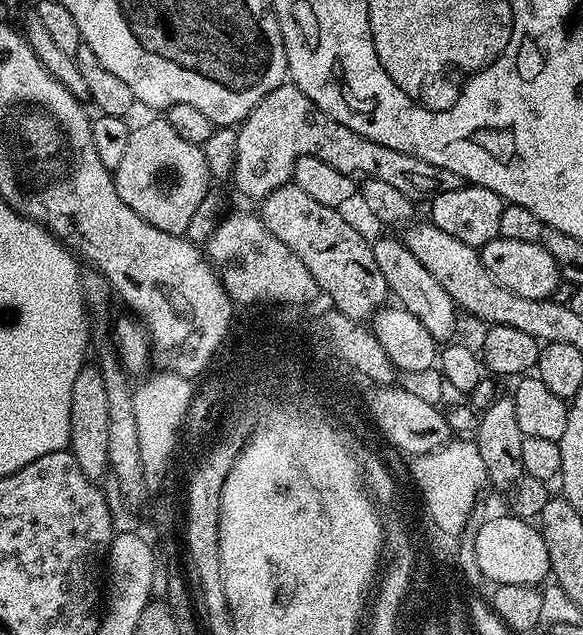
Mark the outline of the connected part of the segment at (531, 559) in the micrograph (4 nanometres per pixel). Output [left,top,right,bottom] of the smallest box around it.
[473,514,551,585]

